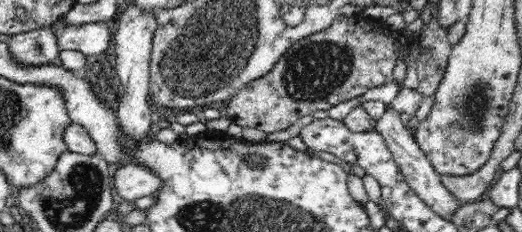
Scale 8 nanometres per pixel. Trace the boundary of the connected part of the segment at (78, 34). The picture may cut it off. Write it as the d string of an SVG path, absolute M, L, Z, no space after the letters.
M63 17L52 24L52 30L61 50L79 50L87 56L100 55L111 42L111 34L104 22L75 25L65 23Z

